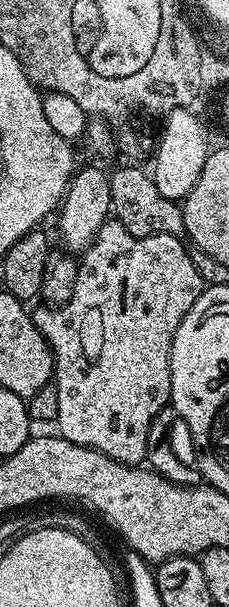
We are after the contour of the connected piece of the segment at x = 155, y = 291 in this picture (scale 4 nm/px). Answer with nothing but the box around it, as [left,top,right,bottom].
[31,220,206,466]

